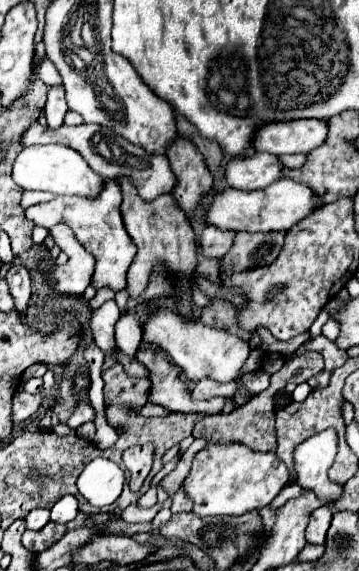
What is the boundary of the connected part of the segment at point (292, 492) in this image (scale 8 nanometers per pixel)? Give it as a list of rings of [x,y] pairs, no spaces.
[[[288,486],[288,488],[286,488],[286,490],[284,490],[284,492],[282,492],[282,494],[280,494],[272,504],[270,504],[270,506],[282,506],[288,498],[297,498],[304,492],[305,489],[301,486]]]

